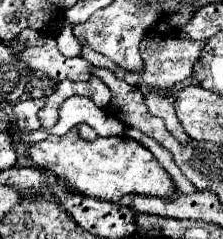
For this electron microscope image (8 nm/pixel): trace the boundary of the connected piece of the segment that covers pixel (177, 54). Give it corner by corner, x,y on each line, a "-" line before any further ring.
144,37
140,42
139,51
143,54
143,74
139,72
127,72
125,68
117,66
113,60
105,58
103,54
97,54
95,50
89,50
89,46
81,46
81,56
85,60
89,60
93,66
99,66
99,68
109,68
115,72
115,76
119,76
121,80
125,80
127,76
127,82
133,84
133,86
151,86
151,88
171,88
179,82
183,82
185,78
191,76
193,72
193,64
199,60
201,56
201,50
203,50
205,42
203,40
189,40
189,38
159,38
159,40
153,40
153,38

